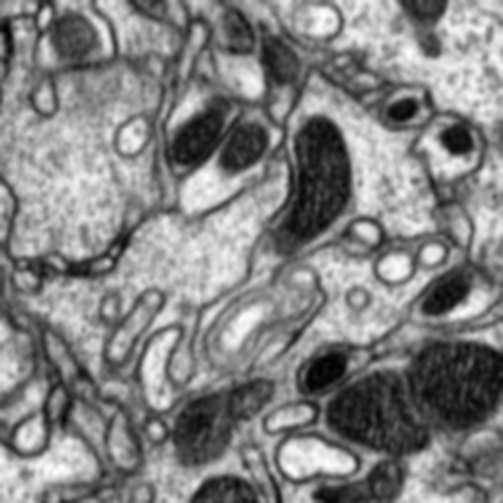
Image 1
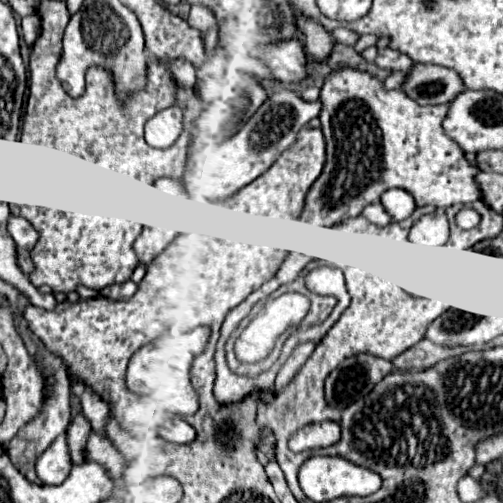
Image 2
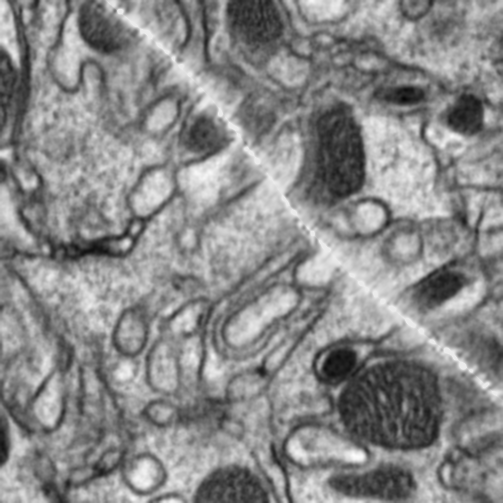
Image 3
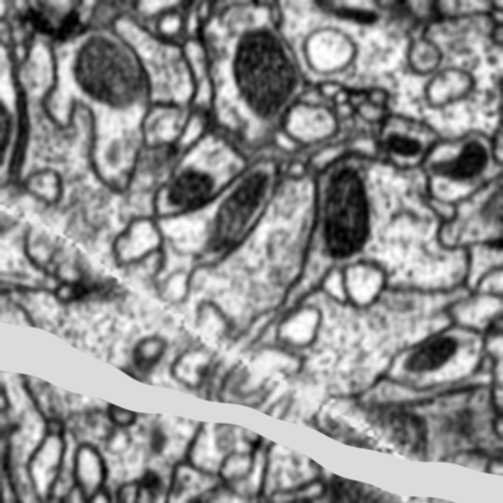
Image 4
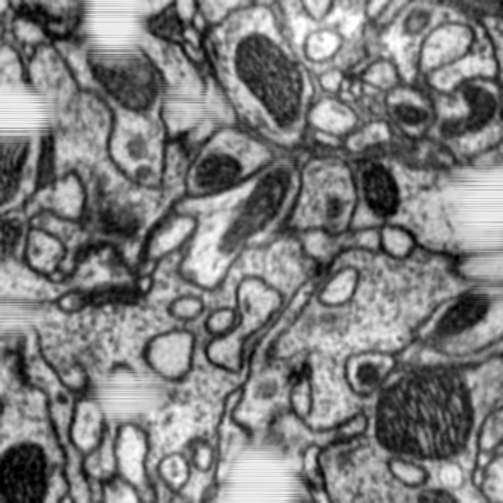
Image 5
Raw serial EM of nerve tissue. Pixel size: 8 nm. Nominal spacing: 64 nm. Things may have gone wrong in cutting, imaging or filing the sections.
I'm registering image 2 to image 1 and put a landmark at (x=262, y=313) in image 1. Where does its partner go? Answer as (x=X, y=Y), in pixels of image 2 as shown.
(x=290, y=310)

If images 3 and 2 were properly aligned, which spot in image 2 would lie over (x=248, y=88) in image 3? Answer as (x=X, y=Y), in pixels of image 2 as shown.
(x=265, y=91)

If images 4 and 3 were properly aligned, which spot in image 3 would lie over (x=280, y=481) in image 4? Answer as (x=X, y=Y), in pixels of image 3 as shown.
(x=289, y=405)

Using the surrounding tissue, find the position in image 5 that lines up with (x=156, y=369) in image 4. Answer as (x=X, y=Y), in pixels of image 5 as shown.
(x=184, y=361)

